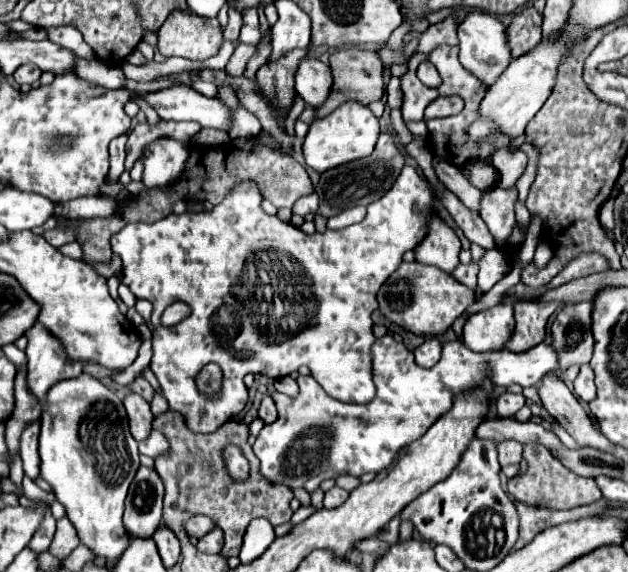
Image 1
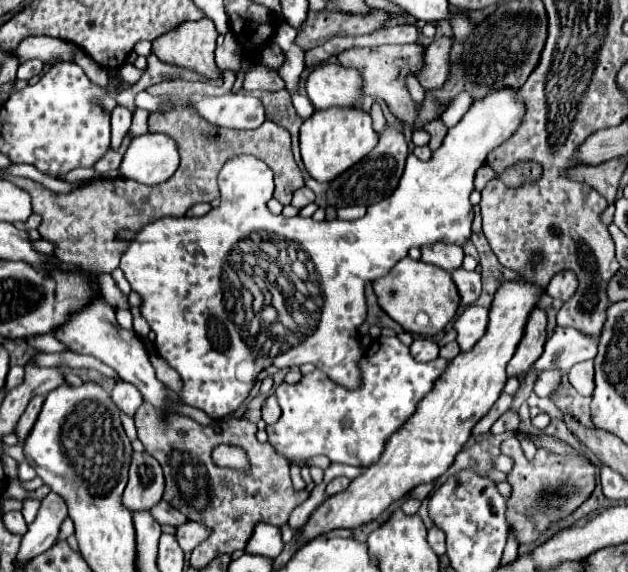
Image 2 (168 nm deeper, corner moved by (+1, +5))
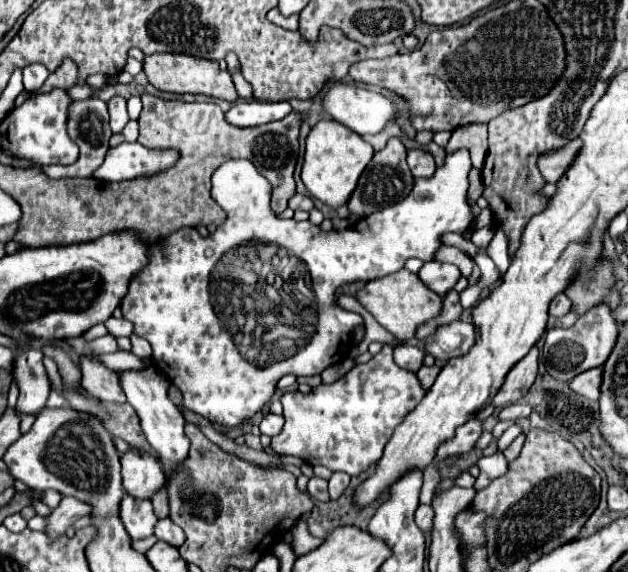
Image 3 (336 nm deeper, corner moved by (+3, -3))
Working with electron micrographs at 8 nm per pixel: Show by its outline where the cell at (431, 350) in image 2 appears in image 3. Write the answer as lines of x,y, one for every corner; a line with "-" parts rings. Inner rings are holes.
399,344
393,352
393,358
395,358
395,364
405,368
405,370
411,370
411,372
417,372
423,364
423,356
425,352
419,348
419,346
413,346
413,344

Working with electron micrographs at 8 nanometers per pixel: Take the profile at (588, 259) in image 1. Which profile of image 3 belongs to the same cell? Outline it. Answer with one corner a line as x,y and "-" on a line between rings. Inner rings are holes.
559,294
559,296
551,302
551,306
549,306
549,316
561,318
561,316
565,316
569,310
571,310
571,300
569,300
565,294

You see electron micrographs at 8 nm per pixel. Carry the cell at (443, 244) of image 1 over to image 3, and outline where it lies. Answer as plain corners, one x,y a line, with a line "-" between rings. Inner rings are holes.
435,260
425,262
421,266
421,270
419,270
419,278
423,280
423,284
429,290
433,290
435,294
439,294
441,298
449,290
453,290
453,286
459,280
459,276
461,276
459,268
455,268
451,264
441,264
441,262
435,262

